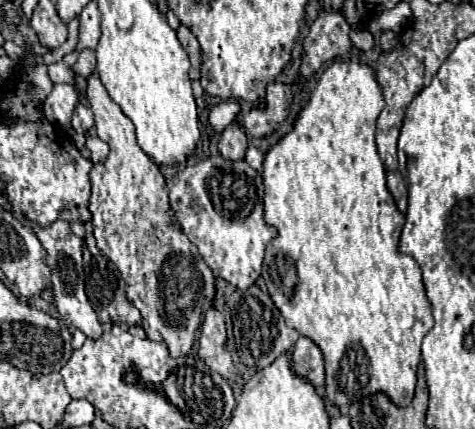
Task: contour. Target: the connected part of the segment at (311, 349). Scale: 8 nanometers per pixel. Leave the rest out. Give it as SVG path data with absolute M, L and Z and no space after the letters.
M299 338L291 352L291 370L311 382L315 388L323 388L325 370L323 370L323 354L319 346L309 338Z

